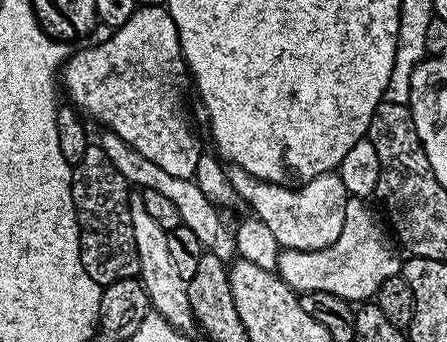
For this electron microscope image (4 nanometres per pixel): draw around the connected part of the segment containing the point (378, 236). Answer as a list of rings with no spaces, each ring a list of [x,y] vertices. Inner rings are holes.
[[[350,197],[347,200],[344,227],[336,243],[323,249],[315,249],[313,254],[282,249],[279,252],[278,265],[276,264],[276,272],[282,282],[299,295],[312,291],[328,291],[351,303],[369,302],[384,280],[400,273],[403,258],[398,257],[395,238],[388,232],[387,226],[380,217],[378,222],[377,215],[366,205],[369,204],[361,197]],[[310,260],[314,260],[318,273],[310,273]]]

